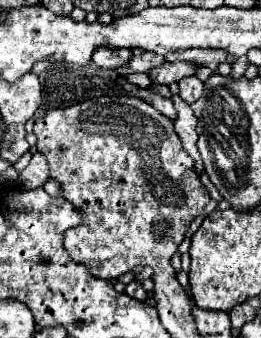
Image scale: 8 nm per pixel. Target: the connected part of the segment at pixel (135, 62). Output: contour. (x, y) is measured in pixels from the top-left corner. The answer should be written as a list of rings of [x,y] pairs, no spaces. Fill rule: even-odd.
[[[144,52],[144,54],[138,54],[138,56],[132,56],[128,64],[120,66],[118,70],[114,70],[118,76],[128,76],[128,74],[134,74],[134,72],[150,72],[156,64],[164,62],[164,56],[160,54],[152,54],[152,52]]]

